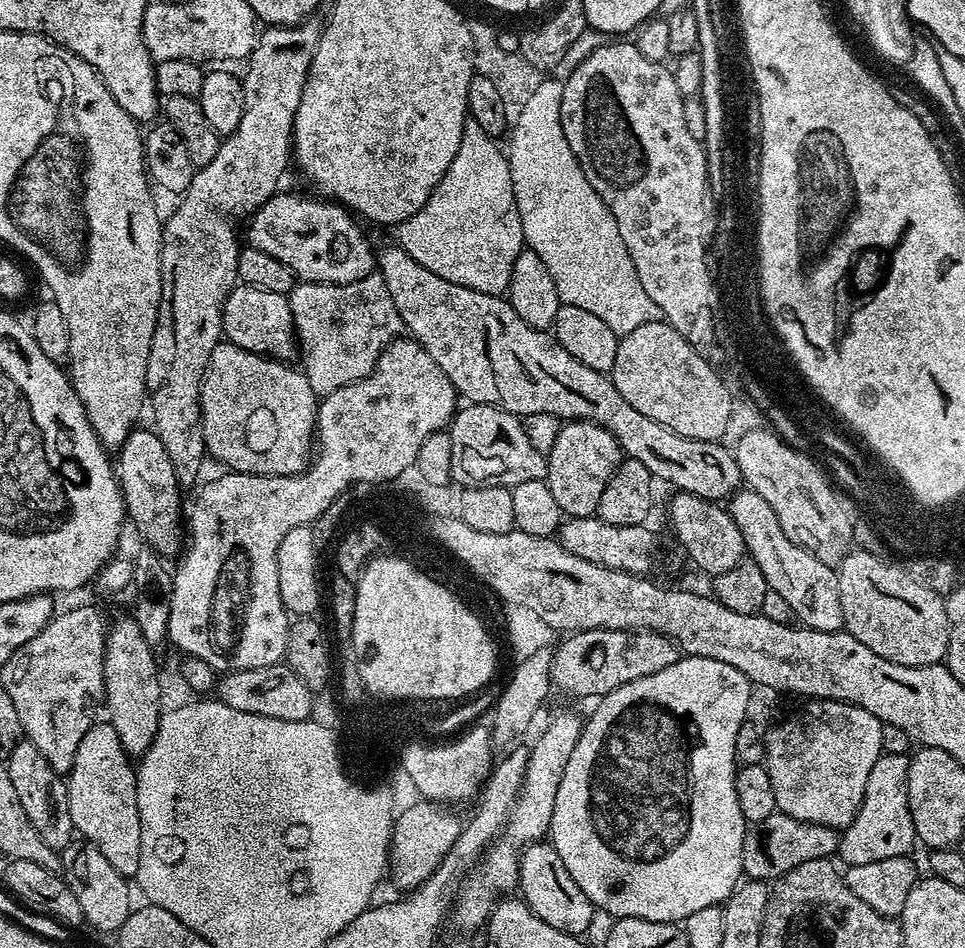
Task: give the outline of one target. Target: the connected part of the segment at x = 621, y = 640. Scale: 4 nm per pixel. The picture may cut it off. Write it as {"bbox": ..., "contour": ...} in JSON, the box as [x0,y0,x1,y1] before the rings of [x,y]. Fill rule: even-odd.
{"bbox":[550,628,682,698],"contour":[[[595,628],[589,632],[575,632],[550,658],[550,680],[572,696],[599,698],[650,674],[666,670],[681,659],[682,653],[669,636],[657,632],[619,632],[609,628]]]}

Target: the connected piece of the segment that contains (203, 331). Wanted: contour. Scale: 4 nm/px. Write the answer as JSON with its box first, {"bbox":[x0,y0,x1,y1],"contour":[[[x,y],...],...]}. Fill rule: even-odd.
{"bbox":[146,18,321,490],"contour":[[[309,18],[302,24],[268,26],[259,33],[256,48],[246,61],[248,73],[243,73],[242,76],[246,102],[238,130],[223,137],[218,154],[214,154],[214,162],[204,168],[197,168],[187,192],[183,193],[181,200],[184,201],[166,216],[162,224],[162,294],[154,338],[150,342],[150,358],[146,362],[146,400],[154,406],[155,421],[158,424],[156,436],[162,446],[166,446],[166,454],[170,454],[170,466],[174,466],[176,471],[176,482],[184,490],[197,487],[200,467],[206,461],[204,431],[200,421],[200,385],[204,383],[204,371],[208,369],[212,352],[222,340],[224,299],[238,284],[236,271],[242,244],[241,241],[236,241],[236,232],[232,229],[232,220],[228,216],[251,217],[257,208],[277,195],[279,188],[276,187],[288,164],[290,168],[290,153],[294,148],[292,120],[296,117],[298,102],[302,98],[310,62],[314,62],[314,54],[318,50],[321,31],[321,21]]]}

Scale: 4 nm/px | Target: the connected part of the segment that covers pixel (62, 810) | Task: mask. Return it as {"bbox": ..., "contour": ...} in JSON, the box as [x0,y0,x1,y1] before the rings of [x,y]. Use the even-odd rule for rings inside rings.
{"bbox":[6,739,74,850],"contour":[[[21,739],[19,744],[13,746],[6,763],[10,774],[10,786],[18,793],[18,802],[22,804],[24,816],[30,820],[30,826],[38,832],[38,838],[50,848],[63,850],[73,843],[74,829],[70,818],[68,805],[68,785],[65,777],[50,766],[50,762],[34,746],[31,740]]]}

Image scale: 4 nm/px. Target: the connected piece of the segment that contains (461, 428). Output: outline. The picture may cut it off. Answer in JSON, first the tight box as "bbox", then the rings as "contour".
{"bbox":[447,403,547,489],"contour":[[[469,403],[464,407],[457,411],[447,429],[450,438],[452,480],[460,483],[461,489],[474,487],[514,489],[522,482],[547,481],[547,455],[534,450],[530,438],[526,438],[521,417],[489,404]]]}

